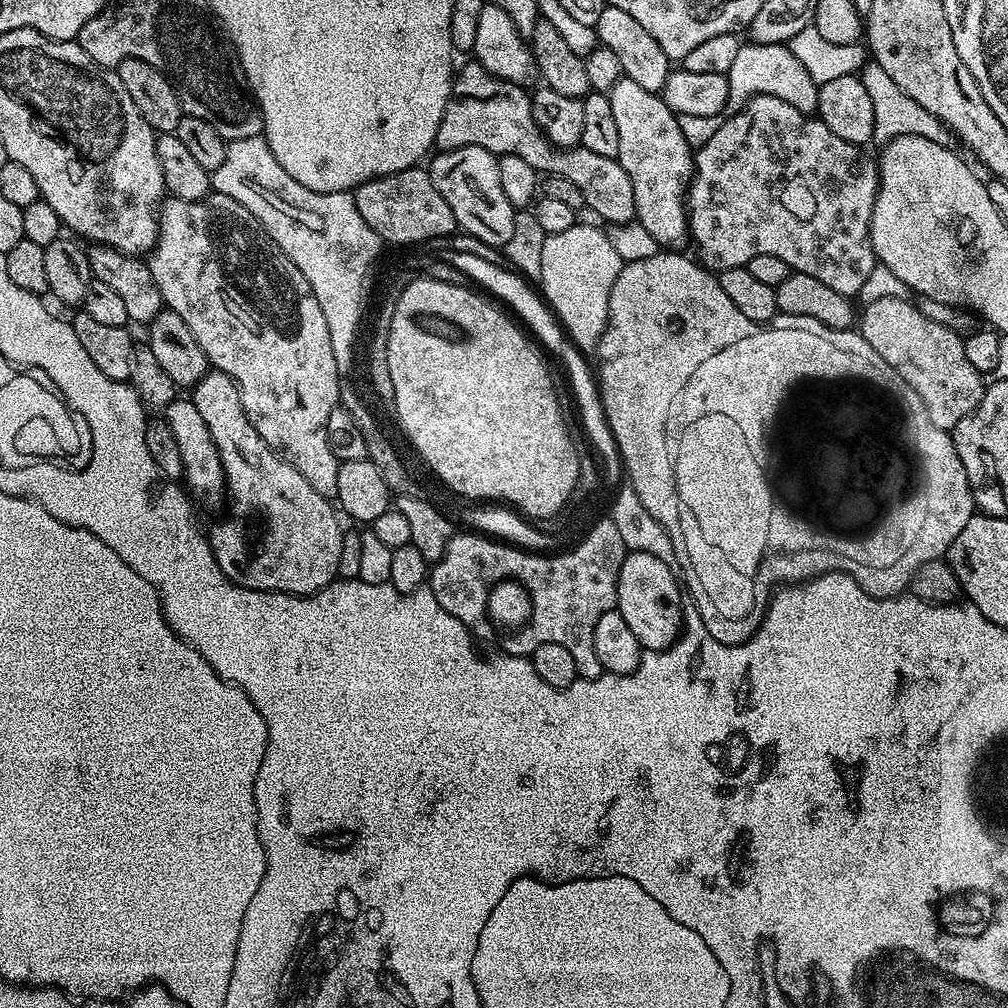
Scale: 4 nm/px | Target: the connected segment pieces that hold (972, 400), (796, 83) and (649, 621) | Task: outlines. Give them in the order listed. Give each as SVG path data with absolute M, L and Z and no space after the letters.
M878 298L878 302L864 304L858 316L858 331L922 398L930 422L951 430L979 406L986 380L967 361L961 333L926 318L924 311L914 305L912 300L902 298Z
M782 42L775 44L741 43L734 66L730 66L727 74L730 86L729 109L743 108L746 98L753 96L777 96L782 98L782 102L790 102L794 110L802 110L809 114L816 112L820 93L818 80L808 73L809 65L798 62L798 58L794 58L791 47L785 43L782 44Z
M628 552L618 574L615 609L626 620L641 647L649 652L662 652L675 644L682 631L682 589L676 585L671 567L668 560L654 558L654 554Z

